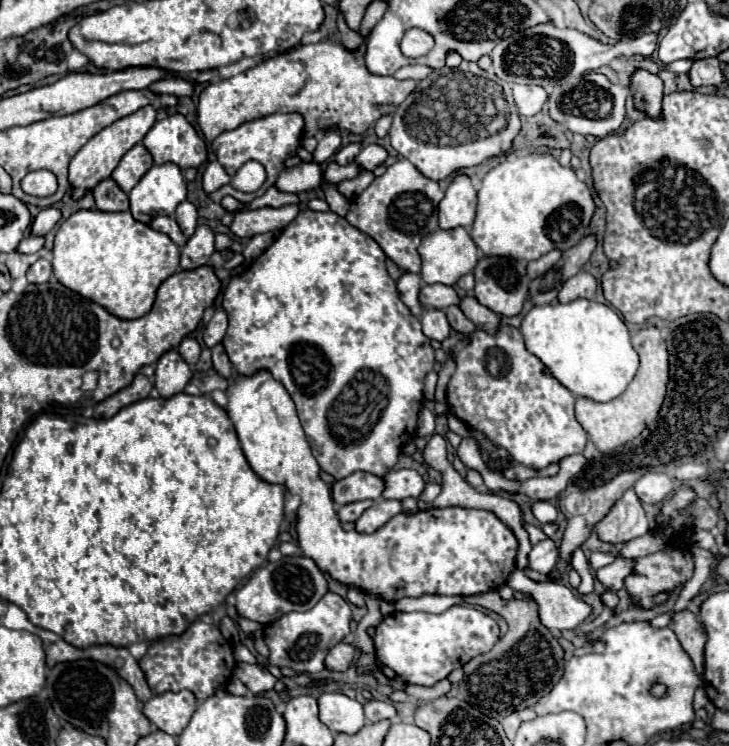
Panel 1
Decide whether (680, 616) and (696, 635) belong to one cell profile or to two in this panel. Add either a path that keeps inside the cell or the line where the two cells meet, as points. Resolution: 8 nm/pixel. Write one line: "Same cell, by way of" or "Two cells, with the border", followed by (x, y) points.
Same cell, by way of (683, 630)

